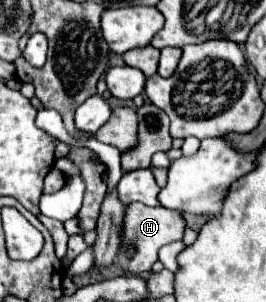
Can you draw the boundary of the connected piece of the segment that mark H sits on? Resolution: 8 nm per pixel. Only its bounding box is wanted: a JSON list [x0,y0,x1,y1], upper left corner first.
[117,203,185,273]

